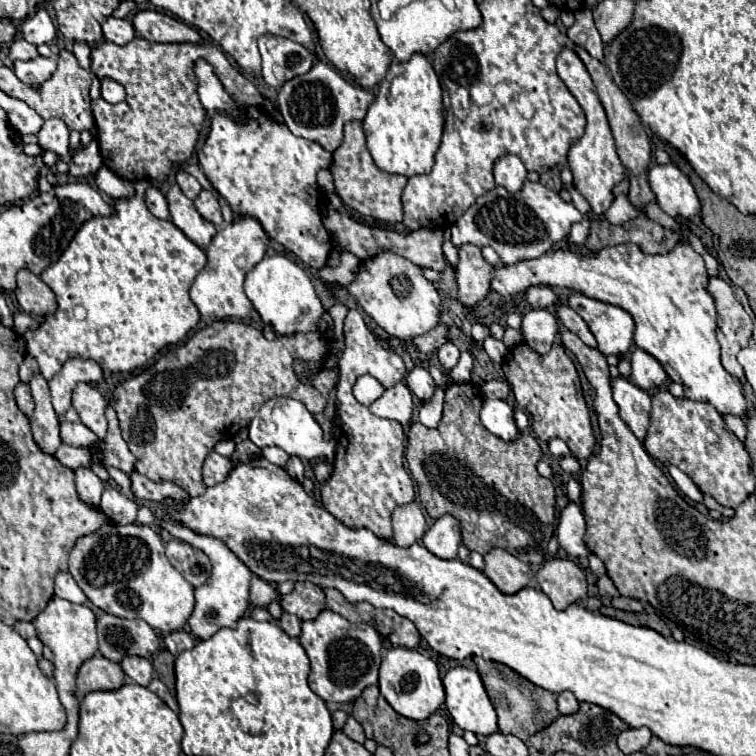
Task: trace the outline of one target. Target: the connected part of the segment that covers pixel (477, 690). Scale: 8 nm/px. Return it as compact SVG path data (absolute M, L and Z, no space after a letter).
M454 667L450 669L444 679L444 689L446 689L446 709L452 717L452 721L464 729L464 731L472 731L476 735L492 735L498 731L498 723L496 723L496 711L494 705L490 703L486 689L482 685L482 679L478 675L478 671L466 669L466 667Z

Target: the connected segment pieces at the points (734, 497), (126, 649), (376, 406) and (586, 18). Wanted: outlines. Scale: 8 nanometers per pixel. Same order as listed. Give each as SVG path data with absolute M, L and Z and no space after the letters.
M666 387L658 389L652 395L650 427L644 447L662 465L674 465L684 471L702 493L714 497L724 507L736 509L750 493L754 493L750 457L742 441L726 427L722 415L708 401L678 399Z
M110 613L98 615L100 653L110 661L120 661L126 655L152 659L158 651L158 635L144 619L122 619Z
M400 381L392 387L388 387L384 391L384 395L380 399L376 399L370 405L370 411L378 417L384 419L394 419L402 425L412 421L412 413L414 413L414 395L410 393L410 389Z
M584 7L584 9L576 11L576 21L574 21L574 25L566 31L566 35L570 37L570 41L586 47L586 51L588 51L592 57L604 61L604 43L602 43L600 33L598 33L598 29L596 29L596 25L594 25L592 11L590 11L590 9Z

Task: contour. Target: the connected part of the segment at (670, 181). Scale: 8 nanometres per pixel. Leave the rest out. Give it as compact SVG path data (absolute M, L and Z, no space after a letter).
M654 165L648 171L648 179L660 209L670 217L688 221L700 213L700 201L694 187L676 165Z

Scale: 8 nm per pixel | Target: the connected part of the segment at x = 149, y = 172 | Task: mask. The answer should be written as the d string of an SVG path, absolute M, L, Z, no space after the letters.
M134 37L126 45L104 41L92 49L90 69L96 69L100 79L116 79L126 89L126 101L122 103L112 105L101 97L91 101L100 153L108 169L128 181L144 177L166 181L170 165L190 159L206 117L206 109L196 95L196 77L192 75L192 63L200 55L216 67L224 89L232 95L238 107L262 105L264 97L256 85L234 69L226 55L212 43L152 43L144 37Z

